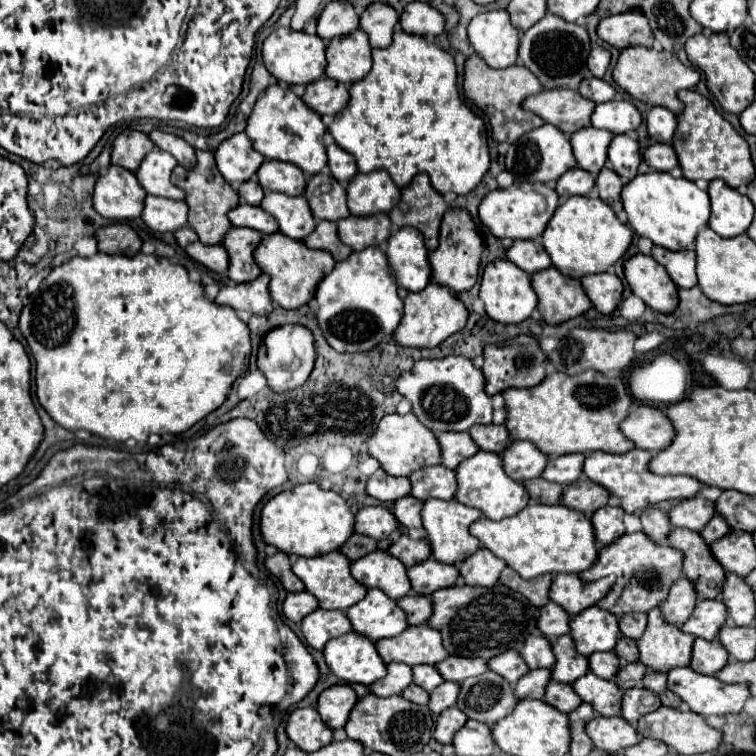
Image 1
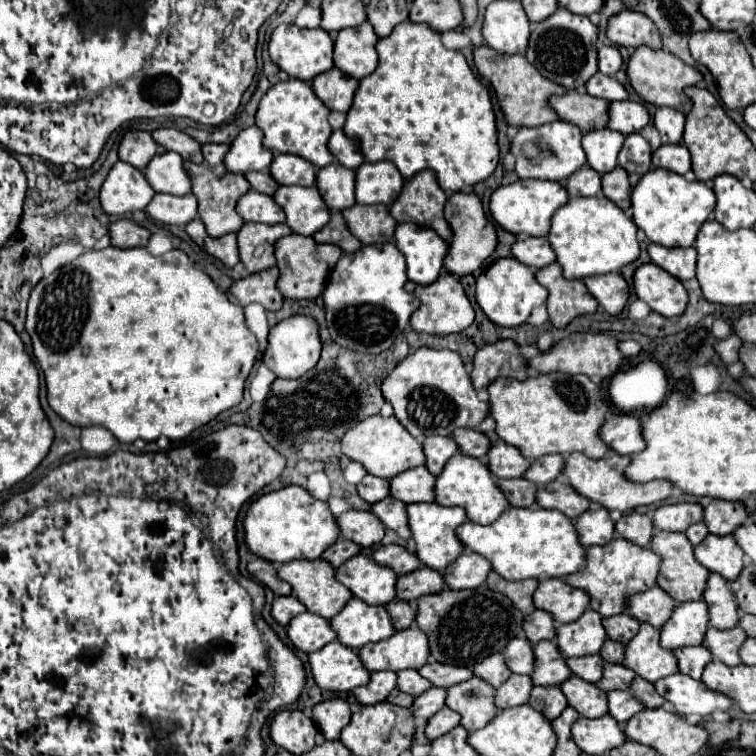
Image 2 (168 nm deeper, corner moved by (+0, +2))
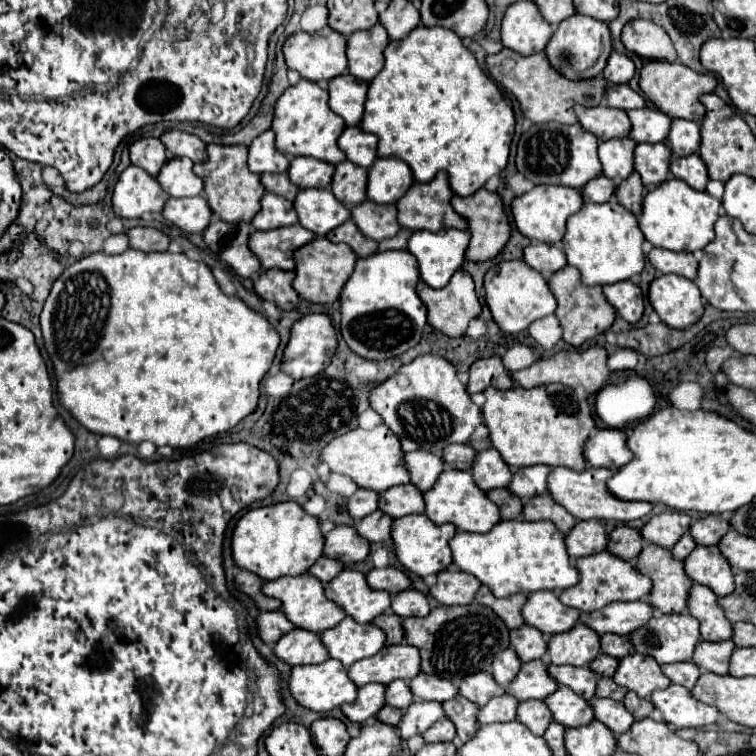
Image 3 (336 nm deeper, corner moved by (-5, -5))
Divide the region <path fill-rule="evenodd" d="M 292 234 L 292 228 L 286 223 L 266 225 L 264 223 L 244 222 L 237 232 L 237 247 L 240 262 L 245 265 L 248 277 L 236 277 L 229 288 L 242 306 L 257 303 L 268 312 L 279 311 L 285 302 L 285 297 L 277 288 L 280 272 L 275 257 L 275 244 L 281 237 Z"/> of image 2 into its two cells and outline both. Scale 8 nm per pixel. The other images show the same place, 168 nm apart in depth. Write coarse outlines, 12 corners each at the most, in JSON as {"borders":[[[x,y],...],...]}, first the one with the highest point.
{"borders":[[[244,222],[237,232],[248,274],[277,266],[275,244],[286,223]],[[278,266],[234,278],[228,291],[242,306],[279,311]]]}

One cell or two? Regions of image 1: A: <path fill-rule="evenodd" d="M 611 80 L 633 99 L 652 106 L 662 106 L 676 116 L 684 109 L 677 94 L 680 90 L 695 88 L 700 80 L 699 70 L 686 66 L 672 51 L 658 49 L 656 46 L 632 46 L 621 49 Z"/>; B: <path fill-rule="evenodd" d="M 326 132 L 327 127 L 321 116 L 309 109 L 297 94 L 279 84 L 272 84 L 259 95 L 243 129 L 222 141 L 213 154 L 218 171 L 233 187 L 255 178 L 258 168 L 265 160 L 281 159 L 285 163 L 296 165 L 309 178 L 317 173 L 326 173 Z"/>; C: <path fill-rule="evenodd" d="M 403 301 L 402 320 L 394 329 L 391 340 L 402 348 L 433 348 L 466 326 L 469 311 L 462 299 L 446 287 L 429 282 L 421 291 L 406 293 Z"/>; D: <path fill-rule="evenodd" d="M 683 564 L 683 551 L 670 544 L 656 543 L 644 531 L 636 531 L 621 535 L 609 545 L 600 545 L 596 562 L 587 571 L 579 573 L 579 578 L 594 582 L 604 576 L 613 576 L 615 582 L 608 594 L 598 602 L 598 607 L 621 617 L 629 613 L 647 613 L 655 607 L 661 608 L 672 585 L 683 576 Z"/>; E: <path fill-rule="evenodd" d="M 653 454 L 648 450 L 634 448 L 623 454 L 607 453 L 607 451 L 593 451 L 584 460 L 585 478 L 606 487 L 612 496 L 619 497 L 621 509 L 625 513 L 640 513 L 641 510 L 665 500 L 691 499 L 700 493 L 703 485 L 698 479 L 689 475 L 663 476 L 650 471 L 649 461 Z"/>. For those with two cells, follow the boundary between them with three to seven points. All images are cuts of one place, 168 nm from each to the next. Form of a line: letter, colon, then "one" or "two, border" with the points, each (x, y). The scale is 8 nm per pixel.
A: one
B: two, border (242, 130), (251, 146), (265, 159)
C: one
D: one
E: one

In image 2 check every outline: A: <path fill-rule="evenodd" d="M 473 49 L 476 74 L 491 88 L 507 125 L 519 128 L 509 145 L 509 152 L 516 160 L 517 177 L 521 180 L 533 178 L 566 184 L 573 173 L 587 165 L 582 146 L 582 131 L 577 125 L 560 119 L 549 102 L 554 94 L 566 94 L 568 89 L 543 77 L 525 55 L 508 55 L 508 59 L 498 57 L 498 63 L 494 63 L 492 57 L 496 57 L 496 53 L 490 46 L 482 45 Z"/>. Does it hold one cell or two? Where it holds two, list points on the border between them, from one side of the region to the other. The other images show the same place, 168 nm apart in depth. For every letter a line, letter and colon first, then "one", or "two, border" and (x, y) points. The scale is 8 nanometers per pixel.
A: two, border (559, 118), (535, 126), (518, 127)

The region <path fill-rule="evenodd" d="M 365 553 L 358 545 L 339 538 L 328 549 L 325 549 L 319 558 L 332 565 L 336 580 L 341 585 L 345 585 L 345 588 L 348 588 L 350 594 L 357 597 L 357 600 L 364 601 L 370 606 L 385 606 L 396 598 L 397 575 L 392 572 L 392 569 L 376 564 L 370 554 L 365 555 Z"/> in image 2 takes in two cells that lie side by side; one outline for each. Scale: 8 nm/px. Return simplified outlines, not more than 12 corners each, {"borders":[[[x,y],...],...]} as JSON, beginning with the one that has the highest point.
{"borders":[[[339,538],[319,558],[333,569],[361,553],[361,547]],[[370,554],[336,568],[336,580],[357,600],[385,606],[397,575]]]}

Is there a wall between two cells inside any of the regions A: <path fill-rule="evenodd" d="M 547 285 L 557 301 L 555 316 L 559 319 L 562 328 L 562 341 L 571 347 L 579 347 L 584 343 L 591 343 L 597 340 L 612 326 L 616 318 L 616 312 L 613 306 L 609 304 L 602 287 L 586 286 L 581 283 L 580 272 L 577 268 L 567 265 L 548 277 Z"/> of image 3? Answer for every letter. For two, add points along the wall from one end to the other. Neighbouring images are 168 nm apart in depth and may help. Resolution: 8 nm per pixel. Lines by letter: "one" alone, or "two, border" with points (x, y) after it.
A: one

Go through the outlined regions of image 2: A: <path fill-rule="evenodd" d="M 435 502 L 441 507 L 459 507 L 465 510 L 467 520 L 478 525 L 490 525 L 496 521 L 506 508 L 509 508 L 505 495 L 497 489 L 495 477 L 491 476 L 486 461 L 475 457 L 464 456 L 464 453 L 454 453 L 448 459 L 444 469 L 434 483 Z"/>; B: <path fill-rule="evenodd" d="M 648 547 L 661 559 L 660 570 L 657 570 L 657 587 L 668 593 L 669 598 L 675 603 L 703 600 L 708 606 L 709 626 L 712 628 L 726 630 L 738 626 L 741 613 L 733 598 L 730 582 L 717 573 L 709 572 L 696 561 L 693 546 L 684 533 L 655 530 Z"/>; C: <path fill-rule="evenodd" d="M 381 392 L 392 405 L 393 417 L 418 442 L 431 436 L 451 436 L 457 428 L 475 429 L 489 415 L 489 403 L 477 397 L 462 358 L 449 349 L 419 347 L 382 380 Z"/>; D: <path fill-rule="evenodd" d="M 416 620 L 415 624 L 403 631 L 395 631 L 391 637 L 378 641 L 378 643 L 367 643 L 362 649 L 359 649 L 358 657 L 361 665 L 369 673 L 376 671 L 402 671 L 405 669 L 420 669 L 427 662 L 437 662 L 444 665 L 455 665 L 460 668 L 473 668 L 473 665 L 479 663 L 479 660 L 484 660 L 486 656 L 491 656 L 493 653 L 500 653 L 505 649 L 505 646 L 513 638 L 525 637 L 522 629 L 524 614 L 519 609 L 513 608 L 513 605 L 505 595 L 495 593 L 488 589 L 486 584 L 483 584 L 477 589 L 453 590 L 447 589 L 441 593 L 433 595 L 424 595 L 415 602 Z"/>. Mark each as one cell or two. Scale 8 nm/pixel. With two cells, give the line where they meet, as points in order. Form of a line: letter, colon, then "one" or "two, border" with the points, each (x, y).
A: one
B: two, border (710, 572), (704, 582), (701, 599)
C: one
D: two, border (414, 625), (427, 638), (429, 661)

